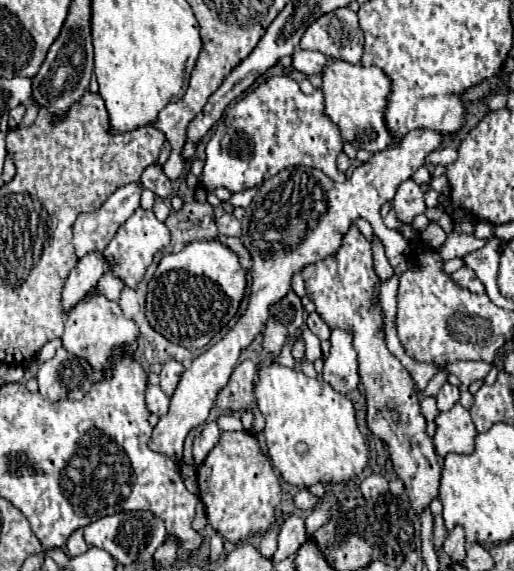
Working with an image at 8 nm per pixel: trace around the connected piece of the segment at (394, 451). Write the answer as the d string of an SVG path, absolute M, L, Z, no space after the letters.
M356 224L342 240L342 248L324 262L316 262L302 270L306 292L316 304L316 312L330 328L350 328L354 334L354 348L360 362L362 392L368 400L368 428L378 436L390 452L394 472L402 478L412 508L420 514L430 500L438 494L440 466L432 446L432 438L426 434L426 420L420 414L420 400L414 392L414 382L408 370L388 352L384 344L384 324L380 306L372 306L372 298L378 296L378 278L372 266L370 242L358 232Z

